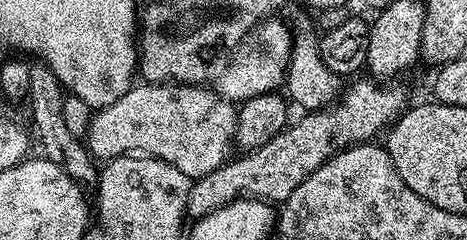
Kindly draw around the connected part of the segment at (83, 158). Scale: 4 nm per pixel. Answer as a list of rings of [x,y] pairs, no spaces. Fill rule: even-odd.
[[[34,61],[30,65],[30,90],[27,99],[27,106],[33,109],[32,133],[35,135],[36,141],[38,138],[50,150],[46,150],[50,155],[59,159],[61,167],[76,182],[93,184],[99,177],[99,166],[93,155],[89,153],[86,143],[82,139],[71,136],[71,131],[67,129],[67,124],[63,121],[63,104],[66,97],[67,91],[55,76],[55,72],[51,72],[51,68],[44,62]]]

